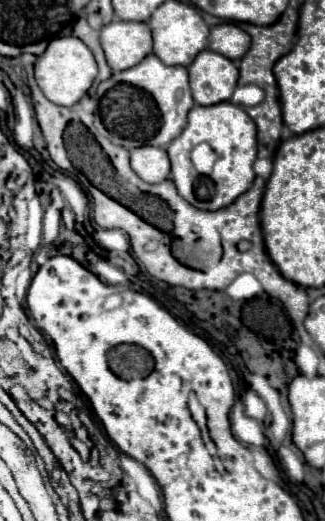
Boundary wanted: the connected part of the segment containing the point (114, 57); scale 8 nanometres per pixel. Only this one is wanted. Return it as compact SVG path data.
M114 20L102 28L100 44L114 72L132 68L152 54L152 34L146 22Z

